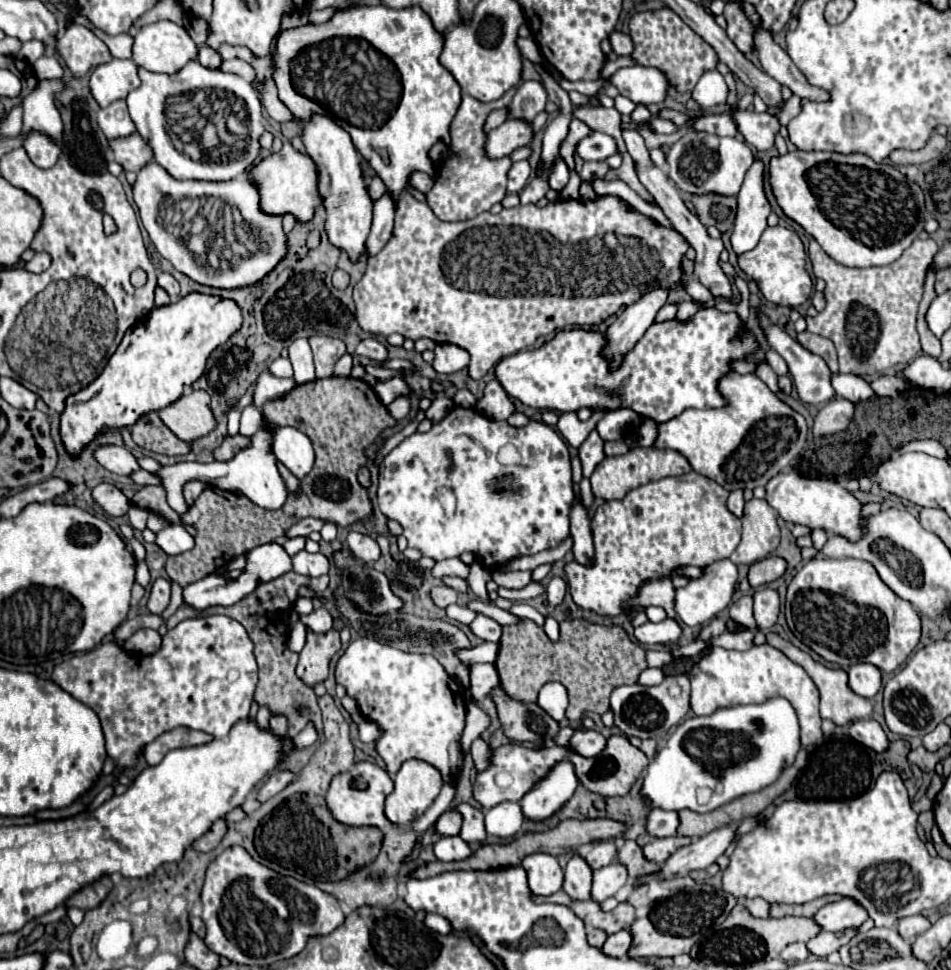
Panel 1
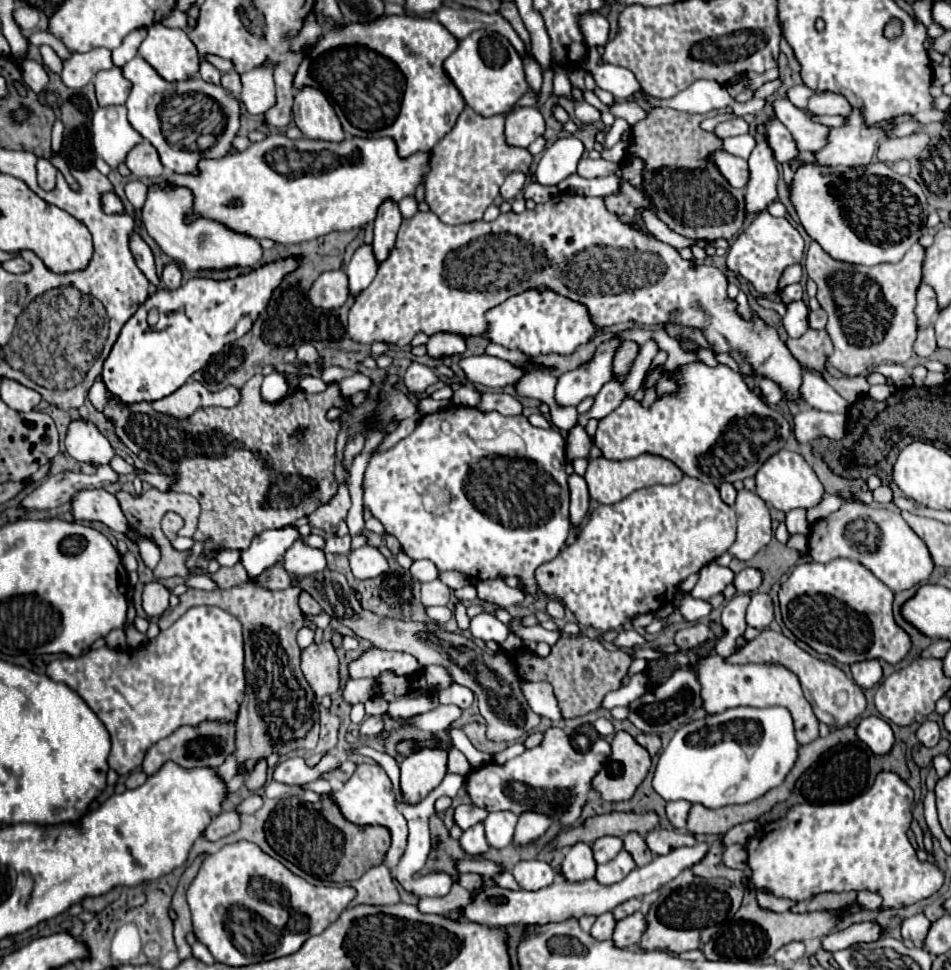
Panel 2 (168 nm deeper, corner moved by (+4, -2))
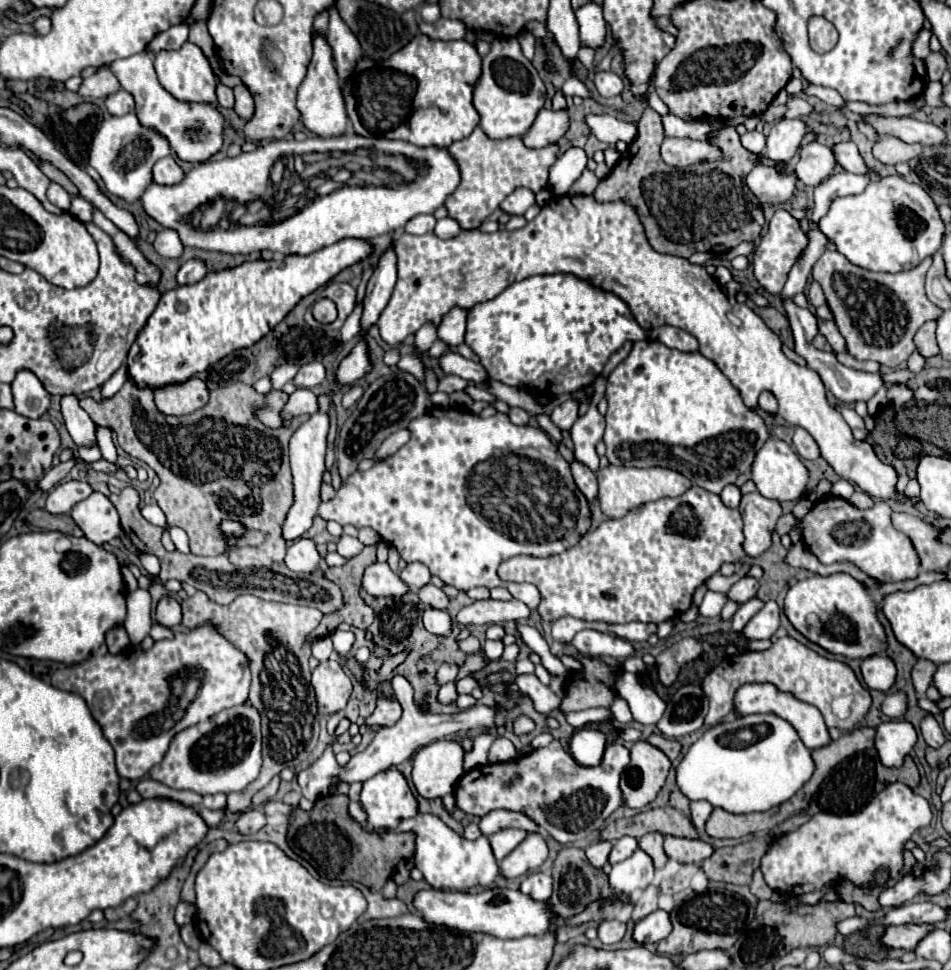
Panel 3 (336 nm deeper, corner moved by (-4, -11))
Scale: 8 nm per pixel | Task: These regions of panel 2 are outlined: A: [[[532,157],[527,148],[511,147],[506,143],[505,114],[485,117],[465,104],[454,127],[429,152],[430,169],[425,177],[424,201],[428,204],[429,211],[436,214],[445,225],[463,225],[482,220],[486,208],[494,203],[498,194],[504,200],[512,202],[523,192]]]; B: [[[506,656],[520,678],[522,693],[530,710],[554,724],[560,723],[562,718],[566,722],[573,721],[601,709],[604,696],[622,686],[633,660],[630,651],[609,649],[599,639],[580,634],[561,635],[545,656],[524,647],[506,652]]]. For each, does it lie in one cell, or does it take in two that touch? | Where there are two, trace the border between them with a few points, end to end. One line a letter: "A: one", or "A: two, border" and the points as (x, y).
A: two, border (525, 174), (520, 170), (510, 172), (499, 188), (499, 194)
B: two, border (521, 682), (546, 681), (552, 688), (562, 717)

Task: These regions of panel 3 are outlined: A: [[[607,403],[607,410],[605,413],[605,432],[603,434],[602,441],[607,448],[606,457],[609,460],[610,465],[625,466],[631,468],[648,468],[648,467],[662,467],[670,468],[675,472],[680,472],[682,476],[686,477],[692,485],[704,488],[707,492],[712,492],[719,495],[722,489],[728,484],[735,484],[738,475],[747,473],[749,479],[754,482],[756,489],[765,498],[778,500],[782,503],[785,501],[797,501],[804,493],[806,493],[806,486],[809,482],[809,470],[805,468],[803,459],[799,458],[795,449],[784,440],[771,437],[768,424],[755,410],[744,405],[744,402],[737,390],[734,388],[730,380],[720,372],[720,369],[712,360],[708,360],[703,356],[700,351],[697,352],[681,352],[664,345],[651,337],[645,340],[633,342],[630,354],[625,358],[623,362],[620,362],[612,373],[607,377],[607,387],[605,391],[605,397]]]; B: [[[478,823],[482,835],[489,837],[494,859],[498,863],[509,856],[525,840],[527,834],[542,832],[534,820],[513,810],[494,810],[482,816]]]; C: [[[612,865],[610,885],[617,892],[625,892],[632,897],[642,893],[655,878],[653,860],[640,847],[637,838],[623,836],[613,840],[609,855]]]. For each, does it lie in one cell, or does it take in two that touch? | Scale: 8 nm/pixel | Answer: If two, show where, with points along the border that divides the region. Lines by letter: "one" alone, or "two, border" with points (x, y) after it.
A: two, border (770, 436), (753, 456), (748, 473)
B: two, border (527, 833), (519, 828), (507, 827), (496, 831), (489, 837)
C: two, border (639, 847), (631, 855), (612, 865)

